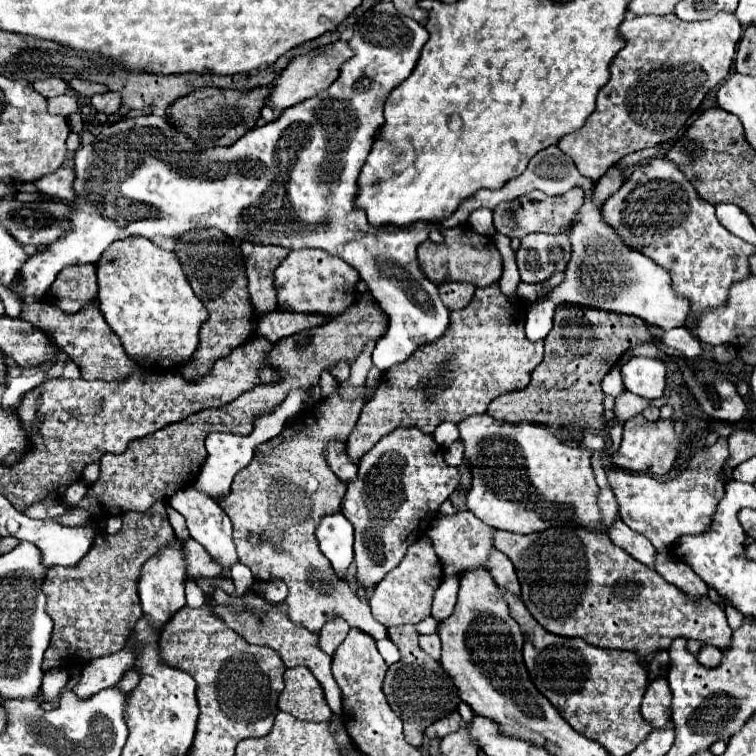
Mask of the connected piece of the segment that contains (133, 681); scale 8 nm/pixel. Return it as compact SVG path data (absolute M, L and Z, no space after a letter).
M130 669L130 671L126 671L124 673L124 677L116 683L116 687L120 689L120 691L124 691L124 693L130 693L136 685L138 685L138 671L134 671L134 669Z

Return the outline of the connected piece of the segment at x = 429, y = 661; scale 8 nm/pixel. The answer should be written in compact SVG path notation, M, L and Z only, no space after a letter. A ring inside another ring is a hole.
M390 627L388 635L392 643L400 649L402 659L396 665L388 667L388 673L384 679L384 695L392 711L404 723L406 741L414 747L420 747L424 729L434 721L438 721L440 717L456 711L460 697L456 693L452 679L448 679L446 671L442 669L442 665L432 657L426 657L426 653L418 647L418 633L414 627Z

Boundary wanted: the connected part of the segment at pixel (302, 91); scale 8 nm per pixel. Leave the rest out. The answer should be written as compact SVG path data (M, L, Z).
M336 41L332 45L326 45L326 47L320 47L320 49L314 49L310 51L308 55L304 57L296 57L280 75L278 79L274 81L274 89L272 89L272 95L270 95L270 103L278 109L288 109L324 89L328 89L340 75L340 67L348 61L348 57L352 57L354 51L352 47L348 45L348 41Z

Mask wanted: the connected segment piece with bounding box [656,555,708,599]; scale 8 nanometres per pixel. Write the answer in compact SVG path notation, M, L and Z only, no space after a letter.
M658 555L656 559L656 571L672 585L676 585L682 593L686 593L690 599L708 597L708 587L692 569L684 563L678 563L670 555Z

